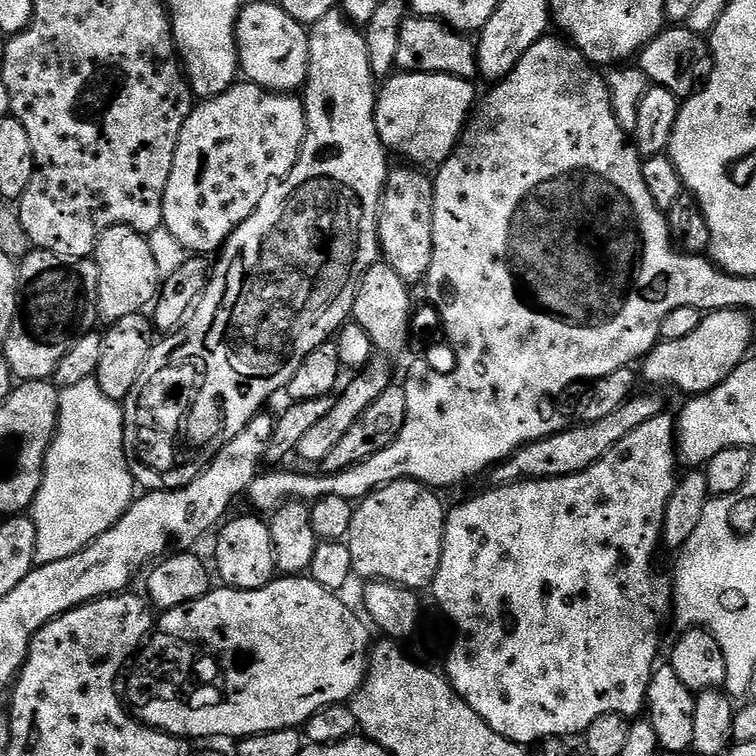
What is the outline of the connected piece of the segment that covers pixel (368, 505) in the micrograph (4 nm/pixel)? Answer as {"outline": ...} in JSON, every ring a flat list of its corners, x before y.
{"outline":[[395,480,373,490,353,507,346,543,352,571,365,581,388,580,413,590,427,589,438,574,444,545,446,507,437,493,416,480]]}

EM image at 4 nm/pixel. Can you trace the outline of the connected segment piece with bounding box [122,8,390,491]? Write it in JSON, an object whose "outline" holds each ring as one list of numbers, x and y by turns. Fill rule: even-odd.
{"outline":[[333,9,325,17,309,27,308,34,308,82,302,89,304,102,304,117,306,117,307,134,302,142,302,150,294,170,285,176,283,180,272,185,266,194,262,194,262,202,228,236,228,240,215,257,210,268,210,276,213,281,224,284,220,292,220,301,216,301,215,283,204,285,199,300,183,328,177,328,175,332,165,335,161,344,151,345,148,361,144,369,139,372,138,381,132,387,132,393,123,401,125,410,125,435,124,453,127,456,128,468,134,478,144,475,145,491,172,491,176,488,184,488,203,472,211,461,250,422,250,418,261,415,264,403,275,394,276,391,287,389,290,378,294,378,294,370,302,366,306,354,318,346,329,343,336,333,349,323,356,297,356,285,364,271,381,259,380,240,376,237,376,211,380,208,380,198,384,193,384,184,388,181,390,171,389,153,378,134,376,125,376,97,378,84,370,70,369,55,366,54,366,42,363,31,356,27,339,9]]}

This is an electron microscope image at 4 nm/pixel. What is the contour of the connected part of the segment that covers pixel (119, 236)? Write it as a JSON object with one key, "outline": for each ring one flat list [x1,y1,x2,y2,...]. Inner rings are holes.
{"outline":[[114,226,106,230,96,243,94,263,96,310,99,319,104,320,105,325,118,322,130,314,141,314,155,301,162,277,158,270,158,262,154,262,154,250,150,250,147,235,126,226]]}

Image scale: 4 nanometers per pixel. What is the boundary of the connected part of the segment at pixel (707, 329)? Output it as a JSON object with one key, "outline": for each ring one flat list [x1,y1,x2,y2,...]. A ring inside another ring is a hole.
{"outline":[[727,308,701,315,697,328,686,334,686,338,678,338,674,342,660,340,644,357,643,383,645,380,656,390,677,388,680,392,688,392,689,397,714,390,714,386,721,384,749,355,752,320,753,317,742,308]]}

